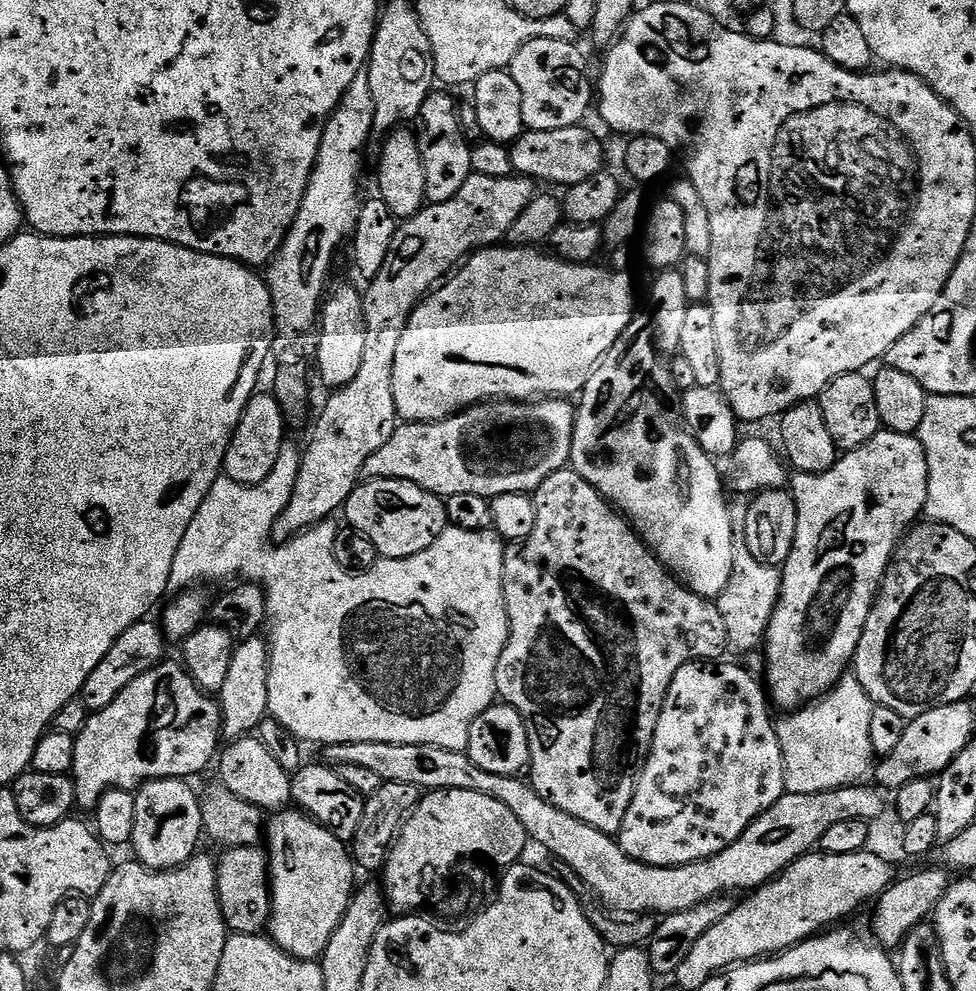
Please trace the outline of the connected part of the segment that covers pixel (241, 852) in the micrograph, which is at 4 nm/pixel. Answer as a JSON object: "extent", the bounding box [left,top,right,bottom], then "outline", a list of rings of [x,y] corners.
{"extent":[216,845,272,936],"outline":[[[257,845],[225,847],[220,853],[216,860],[218,902],[222,906],[222,918],[228,931],[237,936],[259,936],[267,929],[268,919],[272,917],[268,853]]]}

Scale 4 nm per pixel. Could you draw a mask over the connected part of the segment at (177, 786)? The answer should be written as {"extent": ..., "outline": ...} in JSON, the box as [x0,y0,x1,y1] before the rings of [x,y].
{"extent":[130,779,204,870],"outline":[[[187,779],[150,780],[141,784],[136,792],[134,834],[130,848],[136,851],[135,859],[147,868],[163,870],[177,868],[197,855],[204,832],[201,797],[191,788]]]}

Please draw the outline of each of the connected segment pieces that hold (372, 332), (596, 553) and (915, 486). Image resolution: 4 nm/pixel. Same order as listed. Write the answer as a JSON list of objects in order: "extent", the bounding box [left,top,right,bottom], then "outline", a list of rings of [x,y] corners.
[{"extent":[272,174,537,543],"outline":[[[473,174],[464,183],[462,190],[458,190],[458,194],[437,204],[429,203],[397,227],[394,242],[390,242],[390,254],[386,254],[386,262],[382,262],[382,270],[378,270],[374,279],[367,281],[368,292],[366,288],[363,293],[366,351],[362,354],[358,378],[354,378],[354,382],[345,388],[335,389],[329,395],[332,397],[325,402],[312,428],[308,446],[303,449],[298,481],[295,482],[290,502],[272,527],[272,540],[275,543],[289,542],[308,527],[327,521],[332,517],[330,515],[343,507],[361,481],[366,460],[386,446],[386,442],[390,442],[396,429],[398,417],[394,406],[394,354],[398,354],[398,342],[402,339],[402,330],[406,330],[412,311],[461,261],[481,248],[499,245],[507,237],[510,226],[518,220],[518,214],[522,214],[522,210],[537,194],[537,181],[529,180],[526,176],[513,174],[490,178]]]},{"extent":[496,467,728,834],"outline":[[[571,467],[550,474],[550,478],[546,478],[546,482],[542,482],[542,486],[536,488],[534,499],[538,510],[538,522],[534,522],[530,538],[519,543],[509,543],[504,550],[504,597],[508,615],[508,641],[502,650],[502,658],[498,658],[496,690],[499,699],[518,710],[518,714],[522,714],[526,722],[530,738],[532,789],[542,798],[546,798],[550,806],[566,810],[566,814],[578,818],[578,822],[586,822],[586,826],[599,832],[616,834],[622,826],[622,818],[626,818],[626,810],[630,810],[630,798],[634,798],[640,772],[648,760],[650,746],[654,742],[654,730],[658,730],[658,718],[662,714],[670,682],[674,682],[674,674],[678,674],[682,666],[693,662],[719,661],[723,657],[720,655],[728,652],[726,622],[722,622],[719,603],[685,588],[648,549],[648,545],[640,539],[640,535],[627,519],[600,495],[600,491],[594,485],[586,482],[586,478],[572,471]]]},{"extent":[762,430,928,710],"outline":[[[881,430],[877,436],[870,438],[870,442],[858,446],[853,452],[843,453],[837,459],[836,464],[830,466],[830,470],[817,474],[795,475],[790,486],[790,491],[796,503],[798,526],[796,527],[796,537],[794,538],[794,546],[792,547],[790,558],[782,565],[780,597],[778,598],[778,606],[770,618],[768,633],[764,636],[762,656],[766,661],[766,668],[768,664],[766,692],[770,697],[771,703],[775,707],[777,704],[780,708],[788,708],[784,710],[797,710],[827,695],[828,691],[838,681],[844,679],[850,665],[856,659],[858,642],[862,638],[862,630],[866,626],[866,618],[870,614],[872,604],[876,600],[877,592],[880,591],[880,585],[884,583],[884,571],[887,570],[888,563],[892,560],[892,555],[896,553],[897,544],[900,543],[908,529],[921,519],[924,507],[926,506],[926,498],[928,497],[926,450],[922,446],[922,442],[915,435],[907,436],[906,434]]]}]

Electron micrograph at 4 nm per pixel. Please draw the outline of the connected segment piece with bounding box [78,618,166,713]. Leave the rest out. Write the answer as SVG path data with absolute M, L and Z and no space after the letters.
M145 618L139 624L127 628L118 638L118 642L114 642L114 646L110 646L110 654L106 654L106 658L102 658L102 662L98 662L98 666L94 666L94 674L90 674L90 678L86 678L78 699L88 707L89 713L110 706L110 702L114 702L114 698L118 698L118 694L122 694L122 690L126 690L126 686L130 686L130 682L134 682L134 678L146 674L165 660L166 637L161 625L159 623L151 624L150 621L151 619Z

